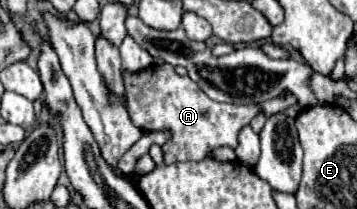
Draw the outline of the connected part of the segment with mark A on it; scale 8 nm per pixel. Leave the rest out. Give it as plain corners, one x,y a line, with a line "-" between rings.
168,64
150,66
148,70
140,70
140,74
124,74
124,86
126,86
126,94
128,94
128,114
138,128
150,130
150,132
170,128
172,140
162,146
166,164
184,162
184,160
202,160
208,156
208,152
212,148
220,148
220,146
236,148
238,132
246,124
250,124
250,120
260,112
260,108
256,108
256,104
240,106
240,104
212,102
188,76
178,76
174,72
174,66
168,66

